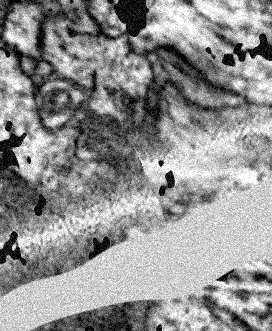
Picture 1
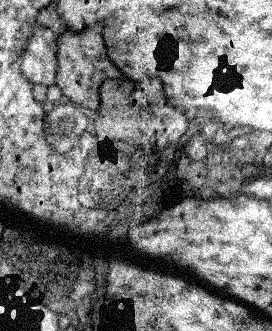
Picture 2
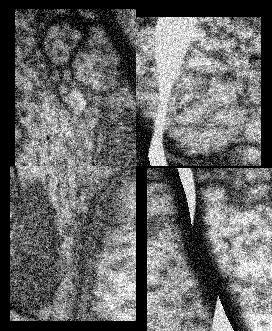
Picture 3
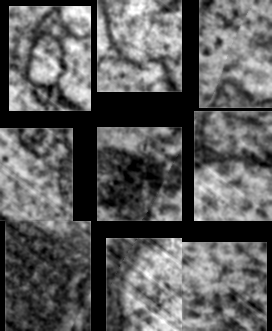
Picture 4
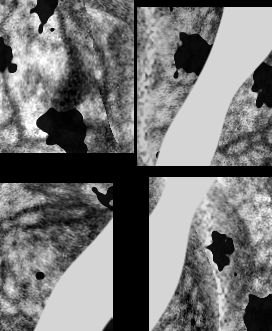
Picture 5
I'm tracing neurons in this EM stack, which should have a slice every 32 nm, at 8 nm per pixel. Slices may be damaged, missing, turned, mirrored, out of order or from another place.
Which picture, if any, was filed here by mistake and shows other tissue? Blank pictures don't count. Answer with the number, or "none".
5

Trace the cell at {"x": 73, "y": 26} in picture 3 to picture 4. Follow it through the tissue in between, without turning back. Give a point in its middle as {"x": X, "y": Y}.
{"x": 45, "y": 68}

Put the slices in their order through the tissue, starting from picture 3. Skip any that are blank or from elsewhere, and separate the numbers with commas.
3, 4, 2, 1

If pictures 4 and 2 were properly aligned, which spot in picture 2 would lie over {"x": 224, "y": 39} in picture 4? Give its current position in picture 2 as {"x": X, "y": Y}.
{"x": 207, "y": 37}

